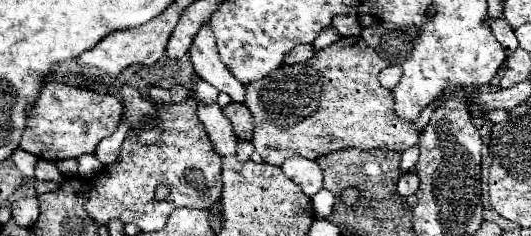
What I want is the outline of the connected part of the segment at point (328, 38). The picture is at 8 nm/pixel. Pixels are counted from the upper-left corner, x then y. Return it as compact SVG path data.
M327 26L327 28L315 38L315 42L313 42L313 50L319 52L319 50L327 48L329 44L333 44L333 42L337 42L337 40L339 40L339 32L337 32L333 26Z

